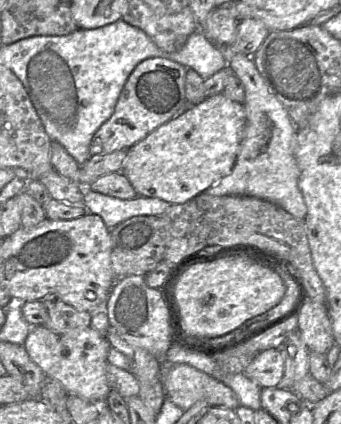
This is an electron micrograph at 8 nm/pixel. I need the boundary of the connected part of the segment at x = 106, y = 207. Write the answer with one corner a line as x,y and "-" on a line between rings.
88,187
84,188
82,204
89,213
100,216
108,229
114,229
132,217
159,216
171,206
161,199
144,196
122,200
92,191

